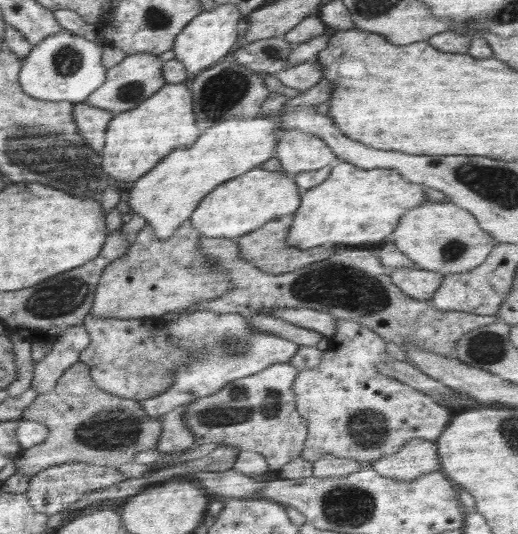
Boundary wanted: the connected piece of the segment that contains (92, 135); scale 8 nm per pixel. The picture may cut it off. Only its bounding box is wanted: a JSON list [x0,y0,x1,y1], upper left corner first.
[73,102,115,153]

